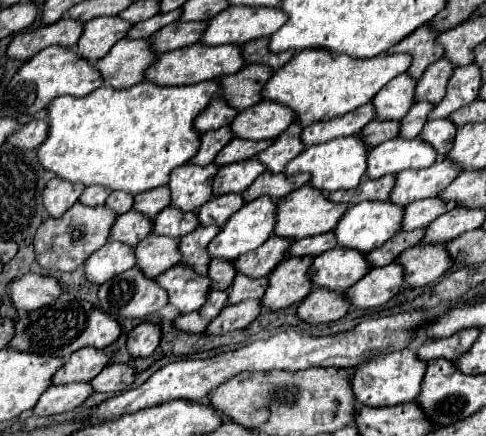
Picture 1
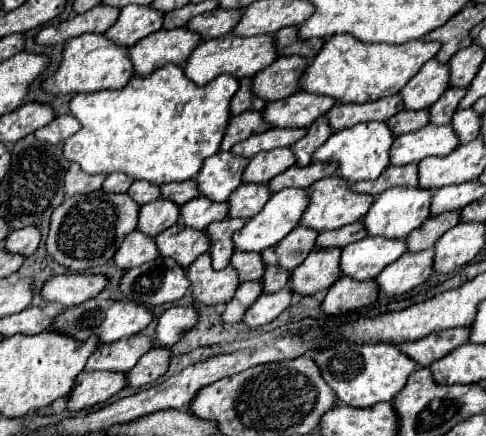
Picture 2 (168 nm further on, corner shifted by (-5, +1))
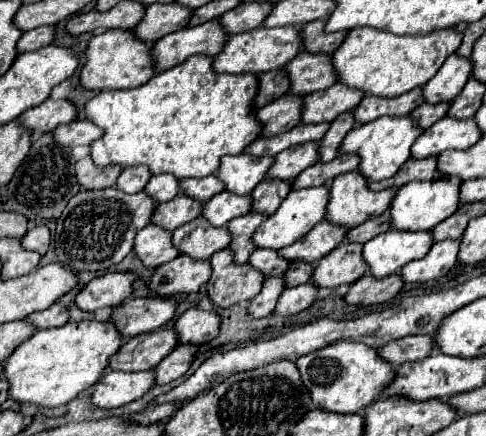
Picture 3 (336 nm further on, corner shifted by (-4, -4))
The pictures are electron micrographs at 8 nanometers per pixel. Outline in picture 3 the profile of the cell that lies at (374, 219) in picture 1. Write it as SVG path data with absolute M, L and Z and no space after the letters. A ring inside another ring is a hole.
M453 176L451 180L415 180L397 190L397 196L391 202L391 226L397 230L433 230L439 222L453 216L459 208L461 178Z

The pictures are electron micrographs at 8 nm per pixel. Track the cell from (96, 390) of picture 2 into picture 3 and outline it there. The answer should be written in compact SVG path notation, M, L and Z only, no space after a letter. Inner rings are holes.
M107 370L93 386L93 404L99 408L119 408L141 398L155 384L155 372L115 372Z

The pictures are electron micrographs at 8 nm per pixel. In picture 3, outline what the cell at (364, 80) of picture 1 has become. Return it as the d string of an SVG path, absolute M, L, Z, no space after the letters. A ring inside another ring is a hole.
M355 28L333 54L333 64L339 80L347 86L359 88L365 94L393 98L417 86L425 86L443 66L445 58L457 52L461 40L463 34L455 28L441 28L437 32L429 32L429 36L393 36L377 28Z

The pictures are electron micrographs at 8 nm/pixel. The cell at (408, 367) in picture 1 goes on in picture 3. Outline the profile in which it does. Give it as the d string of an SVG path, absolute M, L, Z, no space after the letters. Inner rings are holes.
M337 342L327 348L299 356L295 362L301 382L307 388L313 404L327 412L355 414L365 408L365 404L381 398L381 388L393 380L393 366L381 360L375 348L357 342Z

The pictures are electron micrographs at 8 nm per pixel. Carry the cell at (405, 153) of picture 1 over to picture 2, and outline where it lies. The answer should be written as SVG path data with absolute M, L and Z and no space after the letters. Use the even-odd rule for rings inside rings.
M426 125L414 133L396 137L390 147L390 165L418 163L426 157L444 157L458 147L458 139L448 125Z

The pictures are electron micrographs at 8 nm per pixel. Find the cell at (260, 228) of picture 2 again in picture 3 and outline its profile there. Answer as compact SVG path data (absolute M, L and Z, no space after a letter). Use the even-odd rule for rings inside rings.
M317 186L317 188L305 188L305 190L291 190L289 196L283 200L283 204L279 206L279 210L275 214L271 214L265 224L261 224L261 228L257 228L257 232L253 234L253 240L259 248L273 248L273 250L281 250L293 242L297 242L299 238L303 238L317 222L321 222L325 218L327 212L327 204L329 204L329 188L327 186Z

